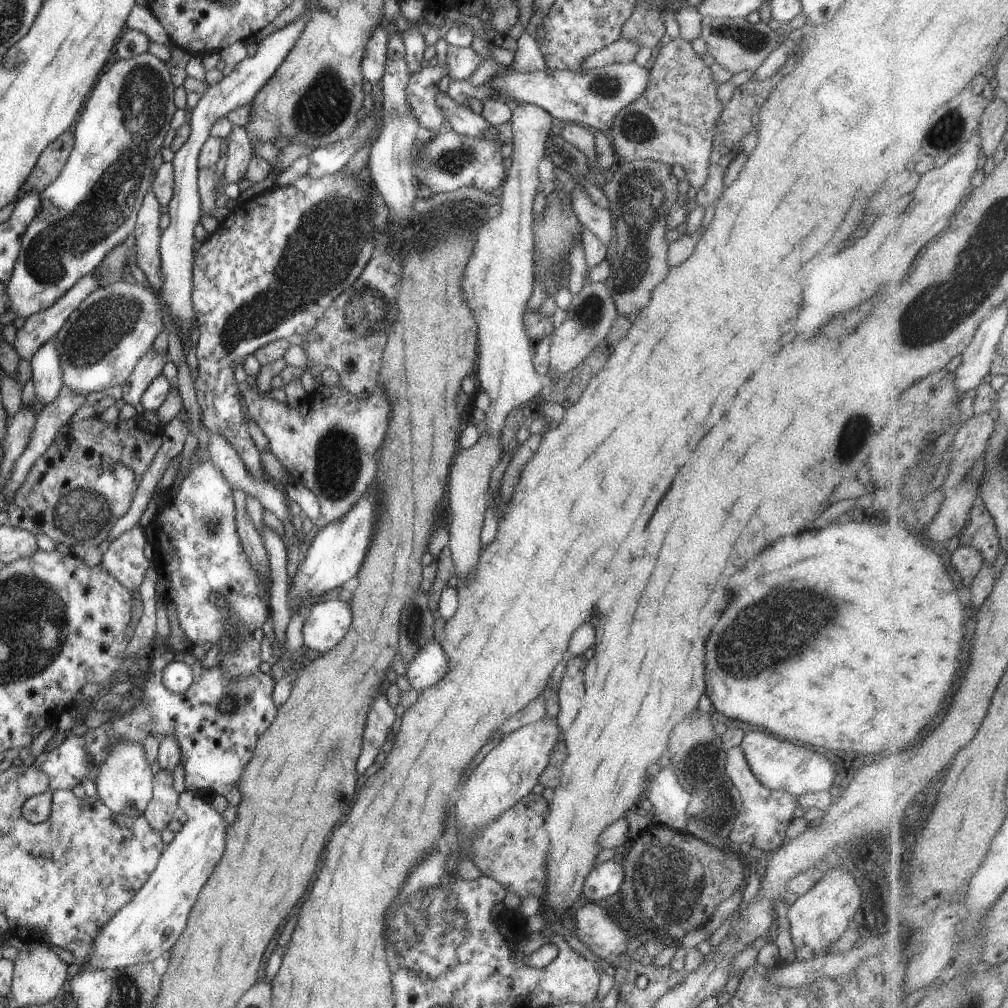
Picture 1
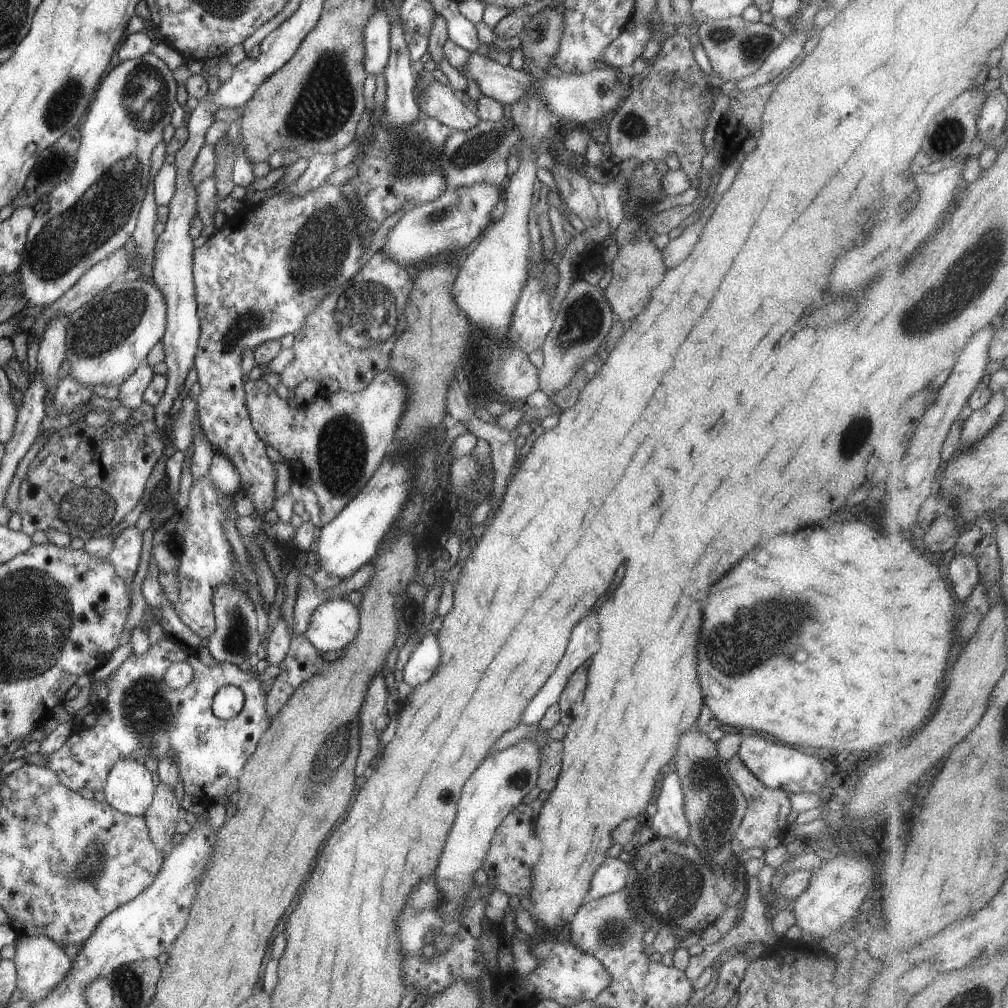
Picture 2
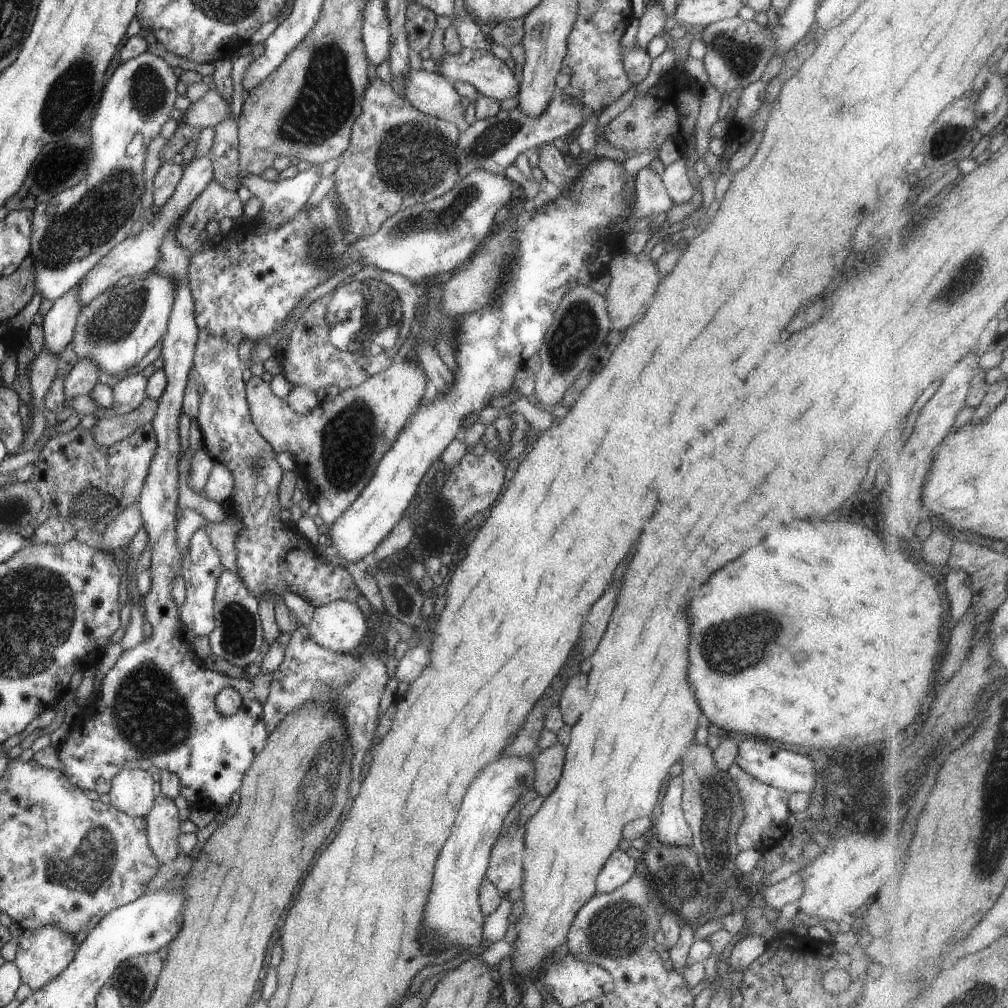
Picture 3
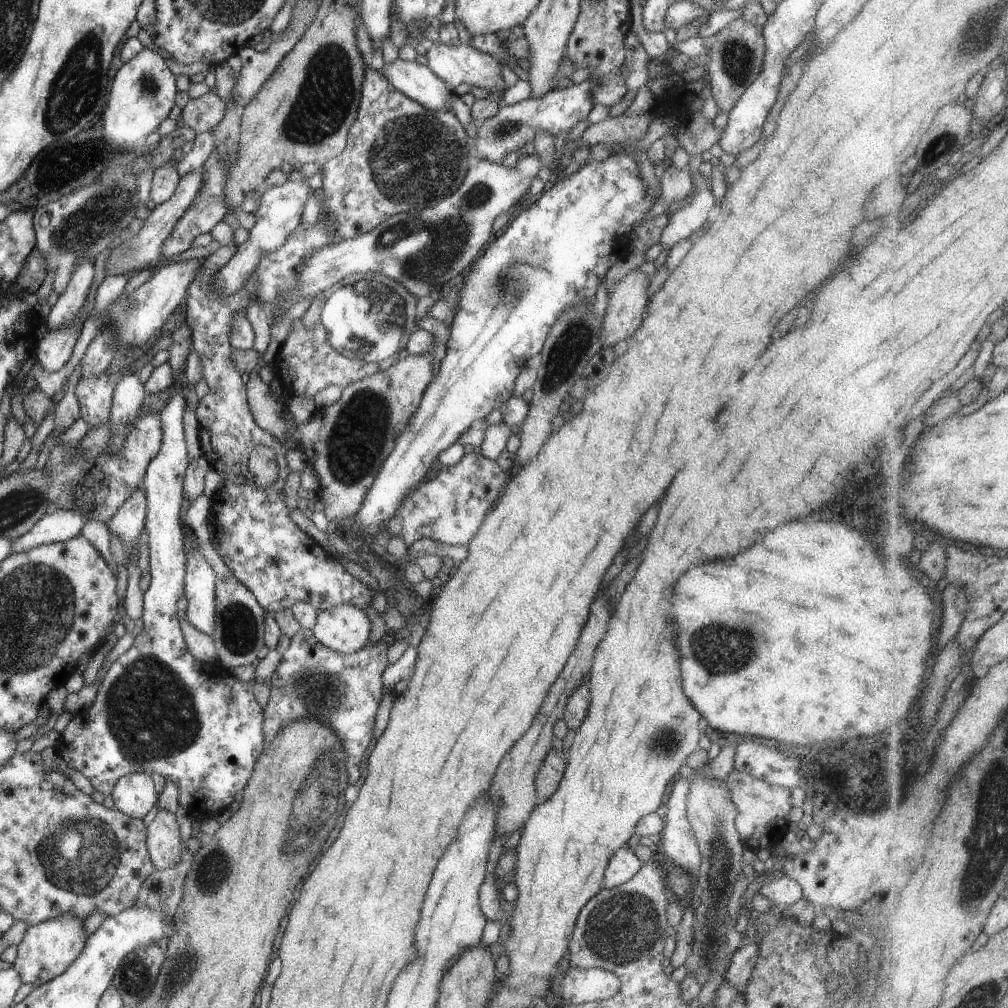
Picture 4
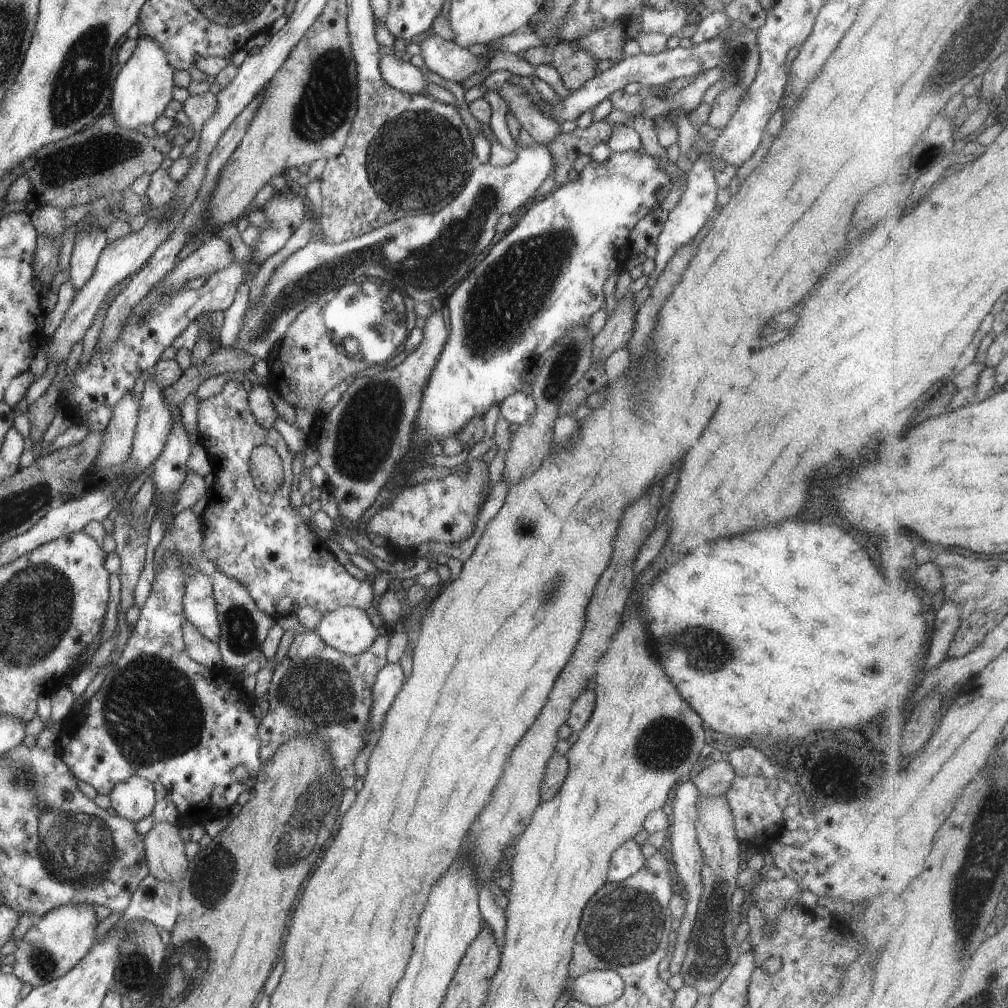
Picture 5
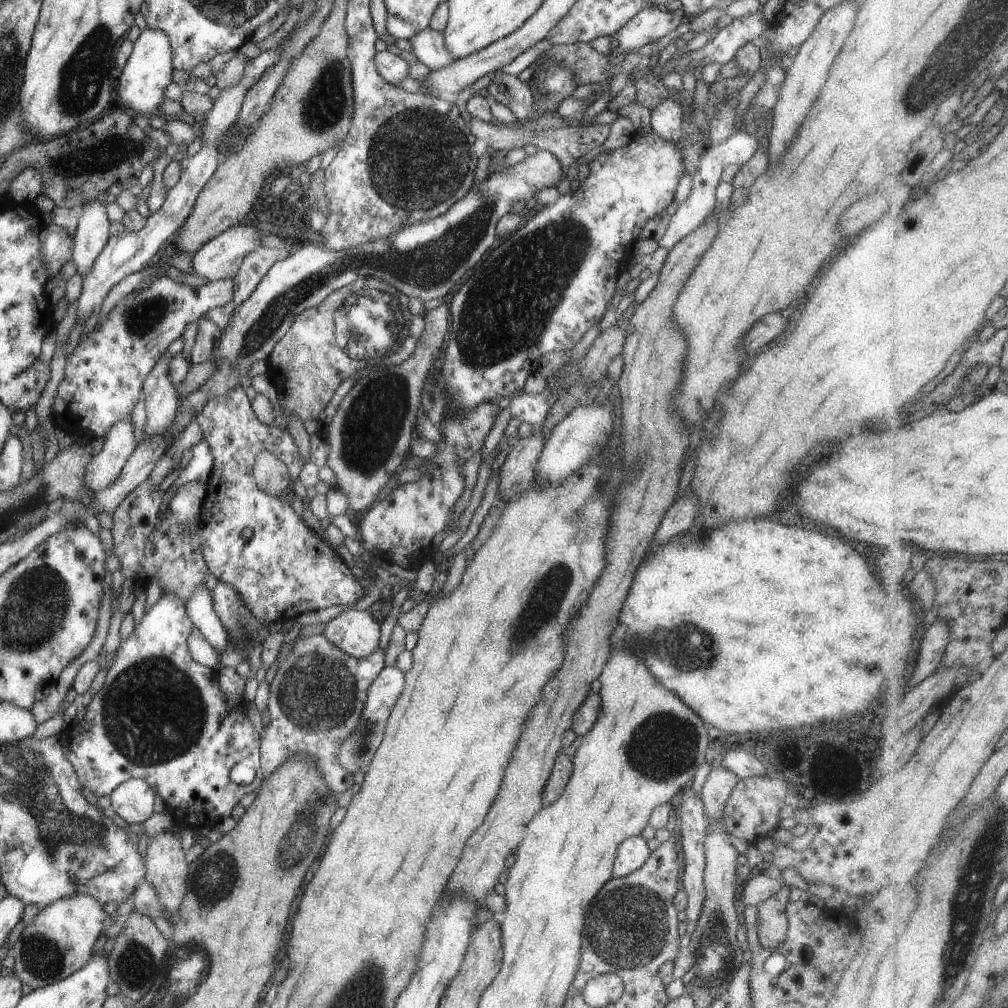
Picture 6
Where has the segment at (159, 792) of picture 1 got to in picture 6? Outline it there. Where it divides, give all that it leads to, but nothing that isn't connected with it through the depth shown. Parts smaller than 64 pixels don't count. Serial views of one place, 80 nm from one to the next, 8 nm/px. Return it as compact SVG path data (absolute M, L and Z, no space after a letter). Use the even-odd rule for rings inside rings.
M161 830L155 836L151 836L145 849L145 874L144 880L149 880L155 890L157 890L157 898L161 902L161 906L167 910L172 923L177 917L177 908L185 896L185 880L188 872L188 864L185 862L184 852L181 848L179 838L172 832Z

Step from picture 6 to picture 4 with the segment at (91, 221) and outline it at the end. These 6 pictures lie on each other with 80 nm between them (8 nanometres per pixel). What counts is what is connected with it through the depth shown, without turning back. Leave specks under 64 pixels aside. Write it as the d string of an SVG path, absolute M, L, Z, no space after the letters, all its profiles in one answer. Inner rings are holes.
M94 258L77 259L63 294L59 295L43 320L49 331L64 327L80 310L93 282Z

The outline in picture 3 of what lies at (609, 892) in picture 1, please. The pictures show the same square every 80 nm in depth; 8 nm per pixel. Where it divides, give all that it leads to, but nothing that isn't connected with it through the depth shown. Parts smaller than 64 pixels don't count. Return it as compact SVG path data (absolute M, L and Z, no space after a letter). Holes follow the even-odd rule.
M615 849L605 861L596 878L595 893L608 893L627 882L635 873L637 863L625 851Z

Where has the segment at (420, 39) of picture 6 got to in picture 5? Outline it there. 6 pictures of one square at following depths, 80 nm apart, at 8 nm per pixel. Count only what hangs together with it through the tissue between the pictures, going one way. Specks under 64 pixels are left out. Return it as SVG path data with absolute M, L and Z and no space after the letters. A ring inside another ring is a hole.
M435 34L425 36L418 46L419 56L425 63L424 68L460 85L470 76L487 68L481 56L471 54L467 48L459 48L451 41L441 40Z

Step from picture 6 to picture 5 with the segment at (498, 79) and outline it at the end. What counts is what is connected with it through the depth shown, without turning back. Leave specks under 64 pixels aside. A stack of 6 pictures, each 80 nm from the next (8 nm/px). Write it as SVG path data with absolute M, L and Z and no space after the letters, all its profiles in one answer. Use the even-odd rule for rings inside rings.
M509 81L503 83L497 90L499 98L505 101L508 113L513 118L516 126L522 127L533 139L534 146L544 146L557 136L560 132L560 126L550 118L544 118L535 110L535 104L531 102L529 95L521 90L521 86L509 84Z

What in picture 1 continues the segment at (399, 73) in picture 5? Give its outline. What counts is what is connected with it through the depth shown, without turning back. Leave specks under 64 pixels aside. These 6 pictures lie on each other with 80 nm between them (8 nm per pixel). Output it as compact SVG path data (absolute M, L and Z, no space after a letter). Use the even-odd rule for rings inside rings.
M437 91L434 96L435 104L446 118L449 128L462 135L475 136L491 127L481 115L471 112L469 107L456 103L450 92Z

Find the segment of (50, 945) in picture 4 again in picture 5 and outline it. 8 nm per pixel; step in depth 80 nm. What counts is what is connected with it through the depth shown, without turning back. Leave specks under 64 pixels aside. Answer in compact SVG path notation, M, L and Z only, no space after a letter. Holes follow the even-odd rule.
M91 905L57 906L51 912L36 919L35 924L16 942L13 962L14 976L22 984L39 987L55 978L60 978L71 970L91 948L95 938L94 928L98 924Z

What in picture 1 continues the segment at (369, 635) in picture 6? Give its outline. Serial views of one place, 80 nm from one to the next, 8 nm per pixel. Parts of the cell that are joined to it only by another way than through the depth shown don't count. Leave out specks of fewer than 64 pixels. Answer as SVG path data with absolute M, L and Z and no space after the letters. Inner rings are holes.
M330 598L315 603L302 626L302 644L305 648L326 653L345 636L351 624L349 606L343 600Z

